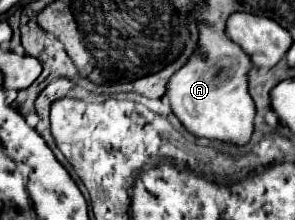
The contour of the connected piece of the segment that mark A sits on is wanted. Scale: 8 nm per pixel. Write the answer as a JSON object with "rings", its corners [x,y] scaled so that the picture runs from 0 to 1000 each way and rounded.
{"rings":[[[736,123],[675,132],[675,223],[566,377],[566,441],[593,532],[661,623],[783,659],[837,659],[864,586],[864,468],[837,414],[844,259]]]}

